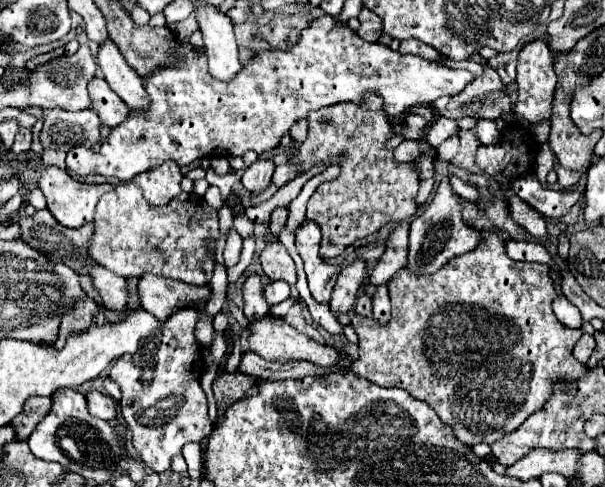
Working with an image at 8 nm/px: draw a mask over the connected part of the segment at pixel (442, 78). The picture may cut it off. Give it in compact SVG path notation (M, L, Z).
M332 16L312 20L312 24L306 30L302 30L300 42L292 46L288 52L268 50L264 54L254 56L252 62L244 66L240 74L230 82L220 82L210 76L204 52L196 52L186 42L180 42L180 46L184 54L184 62L180 66L154 70L144 80L144 88L152 98L150 110L130 110L128 120L112 130L112 134L100 146L98 152L86 152L84 146L72 148L66 158L68 170L72 170L78 176L102 174L128 182L136 174L156 168L166 160L174 160L178 166L186 166L196 158L204 156L242 156L248 150L262 154L274 150L280 144L280 138L292 128L292 124L306 118L312 110L320 110L324 106L332 106L344 100L360 102L366 92L376 92L384 98L384 112L388 116L398 116L410 106L424 102L430 104L440 96L460 94L474 80L472 72L468 70L452 70L440 62L428 62L414 54L402 56L378 42L364 42L356 32L352 32L346 24L336 22Z

